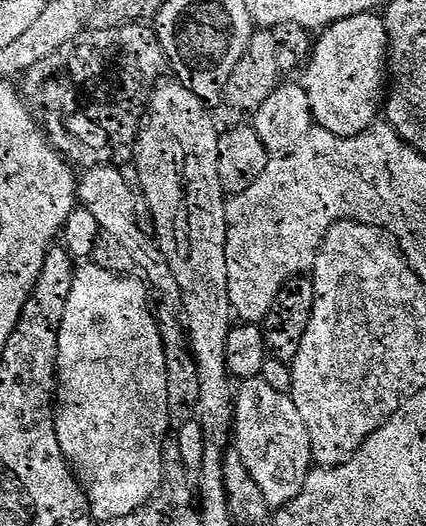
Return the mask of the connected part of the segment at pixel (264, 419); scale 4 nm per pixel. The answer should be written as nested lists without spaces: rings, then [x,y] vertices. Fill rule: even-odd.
[[[245,378],[240,381],[235,392],[233,406],[233,430],[232,439],[235,441],[235,449],[242,456],[243,466],[251,474],[251,478],[269,503],[273,510],[280,510],[286,504],[290,504],[303,490],[305,479],[309,477],[313,463],[313,447],[311,438],[307,434],[307,426],[303,426],[303,417],[299,414],[297,403],[288,391],[280,392],[273,384],[268,384],[262,378]]]

